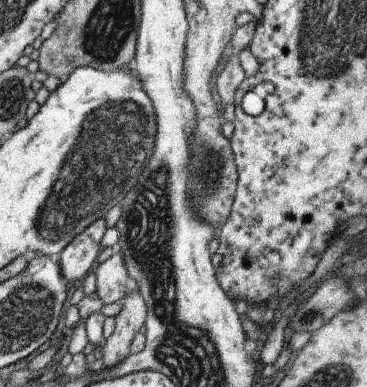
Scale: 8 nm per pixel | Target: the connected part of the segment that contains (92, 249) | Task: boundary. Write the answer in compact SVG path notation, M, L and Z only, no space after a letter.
M104 218L93 221L57 256L62 277L69 284L83 281L93 270L97 256L103 249L100 242L106 230Z

